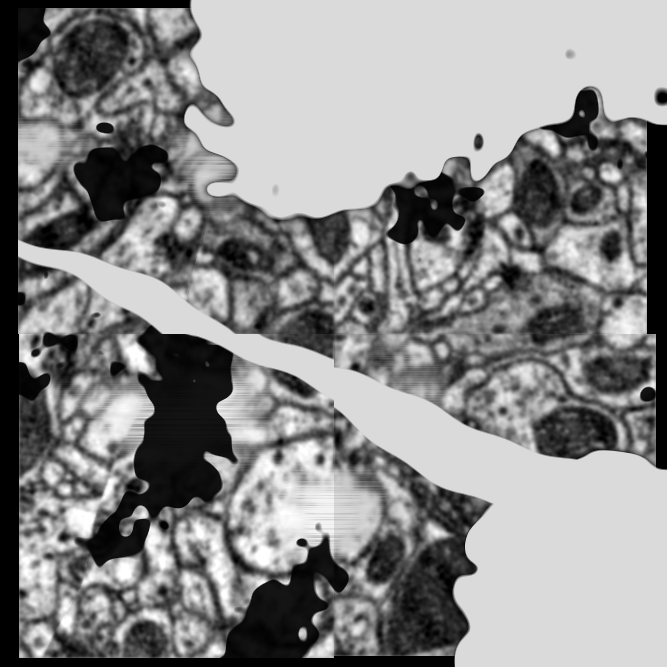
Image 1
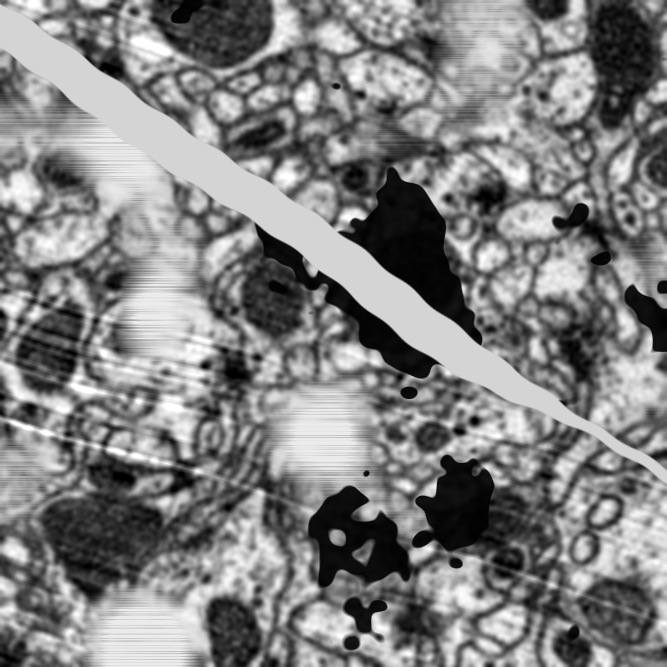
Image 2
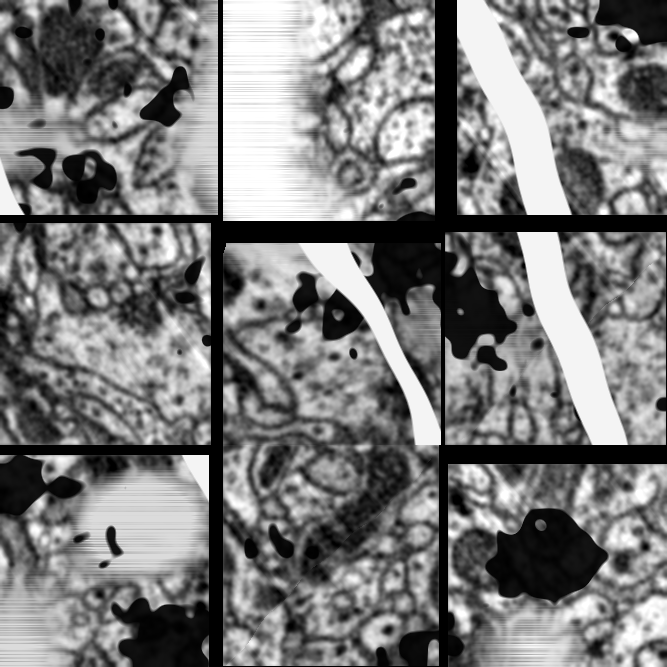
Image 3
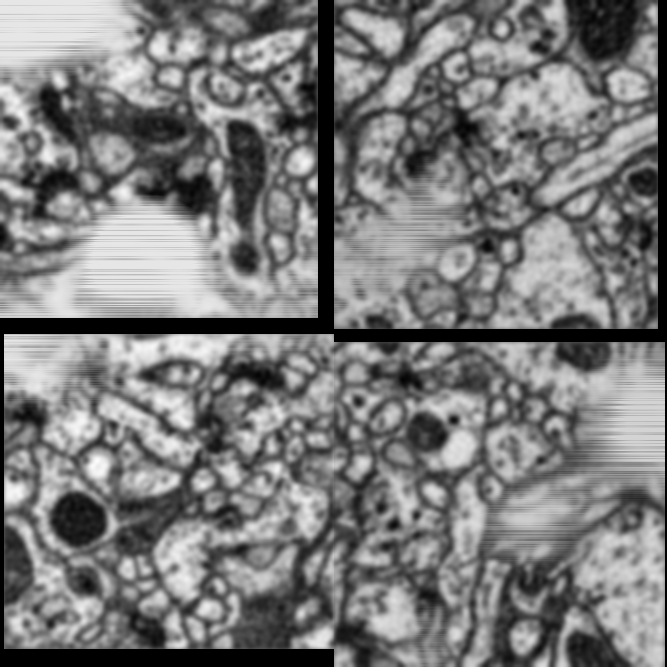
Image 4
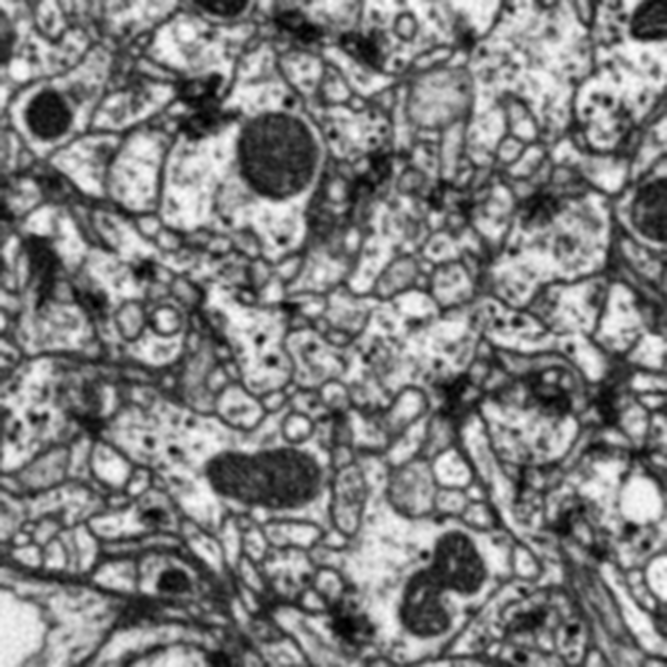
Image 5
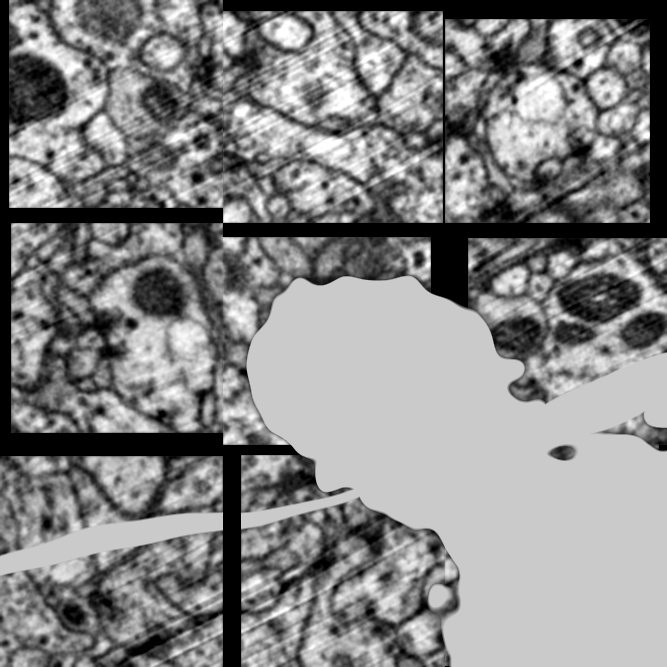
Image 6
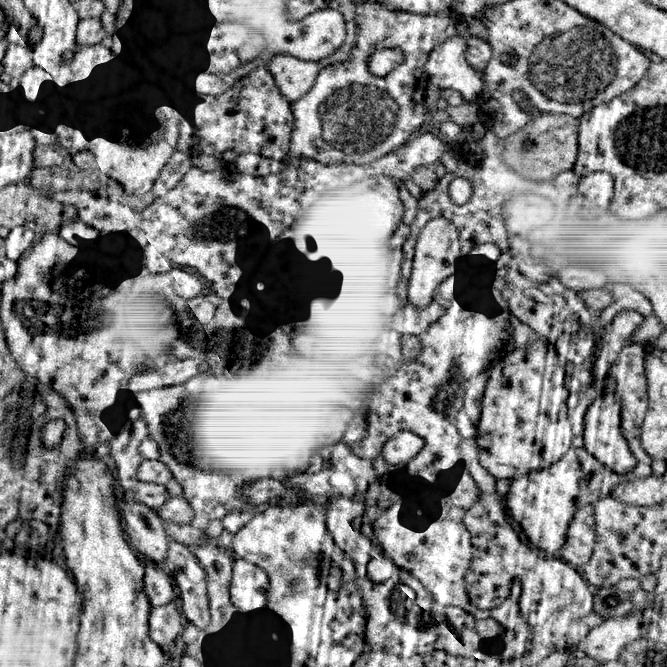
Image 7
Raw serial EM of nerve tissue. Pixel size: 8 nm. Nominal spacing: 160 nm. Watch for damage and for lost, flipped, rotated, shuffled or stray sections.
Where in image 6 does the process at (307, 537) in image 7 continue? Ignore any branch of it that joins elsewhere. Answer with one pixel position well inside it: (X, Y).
(368, 650)

